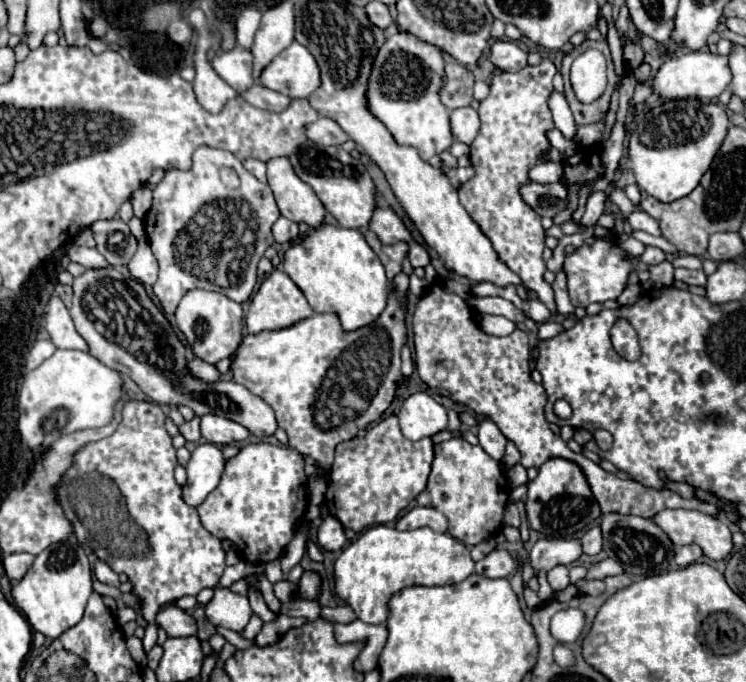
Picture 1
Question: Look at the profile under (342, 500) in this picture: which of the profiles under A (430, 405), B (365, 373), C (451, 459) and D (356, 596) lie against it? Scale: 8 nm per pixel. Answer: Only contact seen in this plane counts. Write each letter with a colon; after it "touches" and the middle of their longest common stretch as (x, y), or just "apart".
A: touches (406, 437)
B: touches (336, 446)
C: touches (428, 475)
D: touches (375, 525)

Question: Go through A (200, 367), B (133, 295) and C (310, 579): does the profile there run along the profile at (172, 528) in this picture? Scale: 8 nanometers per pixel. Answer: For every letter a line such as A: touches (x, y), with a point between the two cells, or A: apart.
A: apart
B: touches (157, 402)
C: apart

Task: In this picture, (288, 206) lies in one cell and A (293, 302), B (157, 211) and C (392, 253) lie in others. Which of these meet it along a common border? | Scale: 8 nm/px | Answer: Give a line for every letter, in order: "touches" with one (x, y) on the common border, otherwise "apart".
A: apart
B: touches (274, 197)
C: apart

